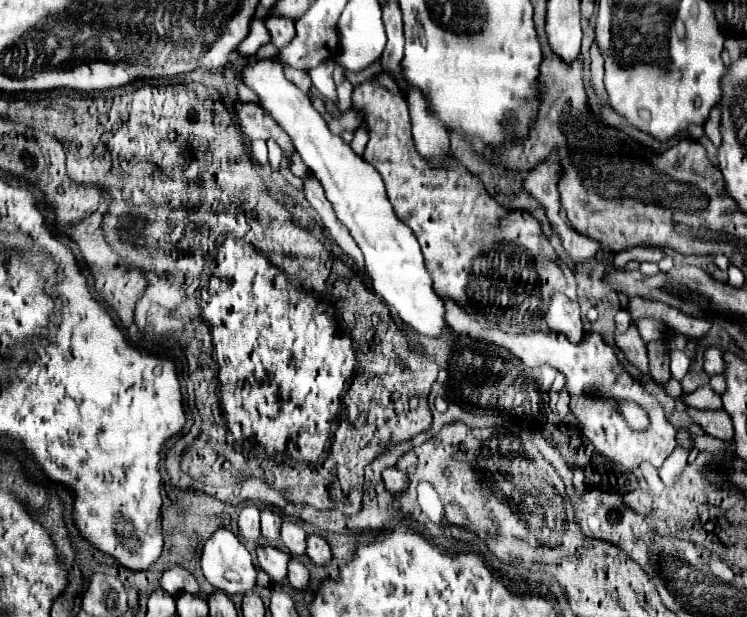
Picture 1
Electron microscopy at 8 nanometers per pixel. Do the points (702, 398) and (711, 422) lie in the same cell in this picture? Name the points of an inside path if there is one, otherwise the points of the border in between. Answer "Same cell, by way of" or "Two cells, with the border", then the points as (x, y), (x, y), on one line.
Two cells, with the border (689, 406), (700, 410), (711, 410), (712, 412), (717, 412), (724, 408)

